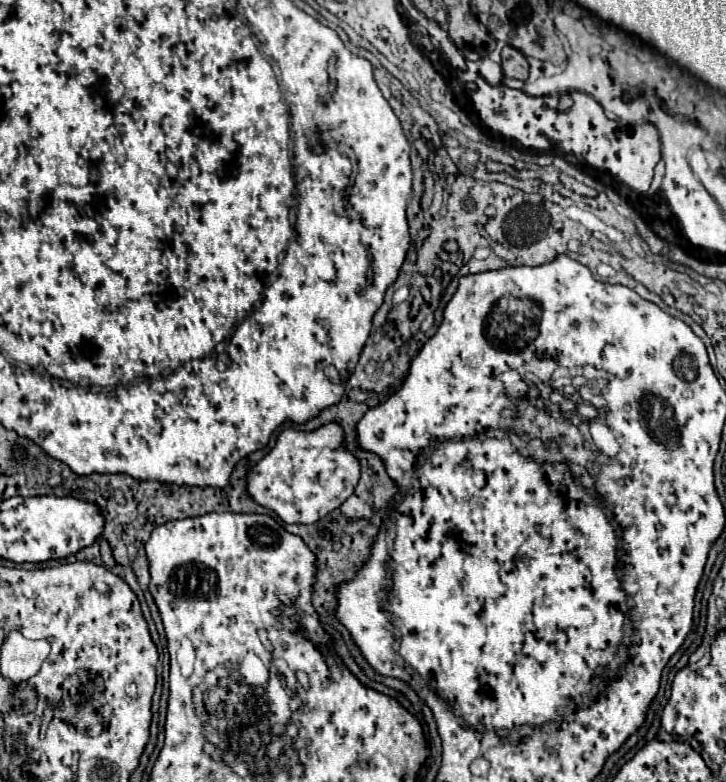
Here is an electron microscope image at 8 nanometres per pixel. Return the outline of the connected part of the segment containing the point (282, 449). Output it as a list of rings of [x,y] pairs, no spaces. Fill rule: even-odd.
[[[338,422],[318,426],[312,432],[286,428],[276,446],[248,472],[248,492],[264,508],[274,510],[286,524],[314,524],[336,510],[356,488],[360,462],[344,446],[344,430]]]

